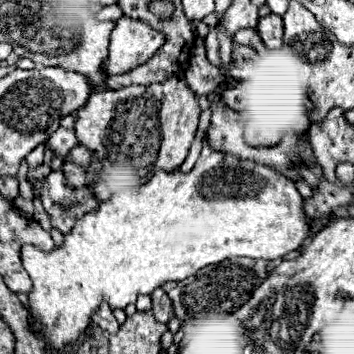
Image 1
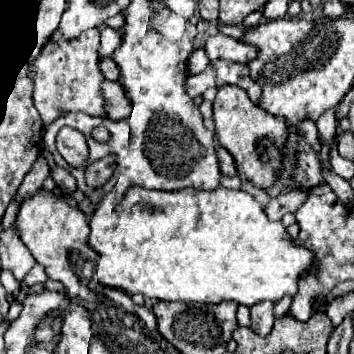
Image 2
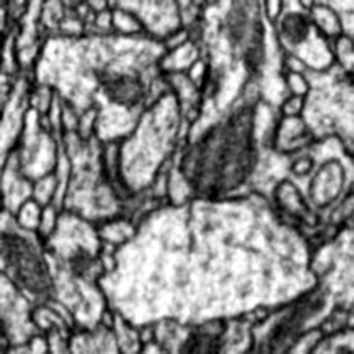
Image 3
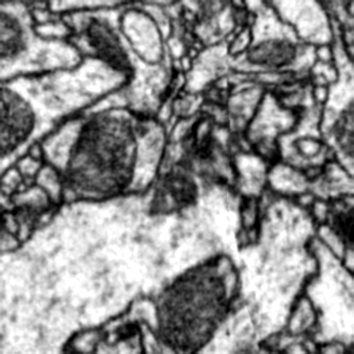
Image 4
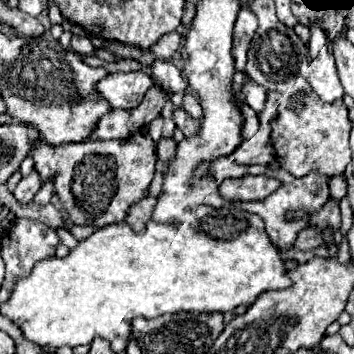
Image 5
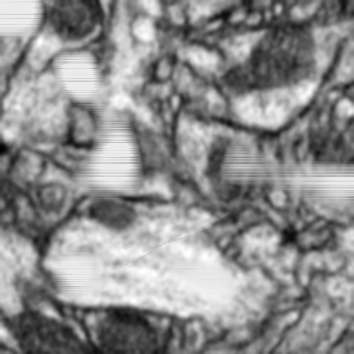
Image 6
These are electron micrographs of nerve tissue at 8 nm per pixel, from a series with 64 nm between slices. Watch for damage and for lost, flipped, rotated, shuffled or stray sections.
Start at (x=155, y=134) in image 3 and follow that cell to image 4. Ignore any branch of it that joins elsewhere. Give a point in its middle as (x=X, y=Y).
(x=92, y=152)

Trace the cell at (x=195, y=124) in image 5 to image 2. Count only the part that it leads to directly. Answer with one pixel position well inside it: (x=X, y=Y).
(x=194, y=85)

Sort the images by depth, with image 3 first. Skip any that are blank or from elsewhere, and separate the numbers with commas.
3, 2, 6, 5, 1, 4

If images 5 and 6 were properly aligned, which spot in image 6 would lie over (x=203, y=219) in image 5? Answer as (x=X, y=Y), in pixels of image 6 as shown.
(x=139, y=213)

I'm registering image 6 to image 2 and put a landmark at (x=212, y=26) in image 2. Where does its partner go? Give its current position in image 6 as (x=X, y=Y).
(x=181, y=31)

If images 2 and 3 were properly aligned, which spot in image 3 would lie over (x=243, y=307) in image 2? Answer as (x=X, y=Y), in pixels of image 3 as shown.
(x=150, y=332)

